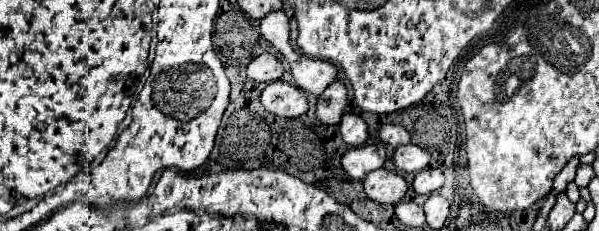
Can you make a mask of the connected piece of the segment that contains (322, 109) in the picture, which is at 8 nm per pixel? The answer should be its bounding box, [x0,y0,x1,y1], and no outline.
[316,81,346,125]

